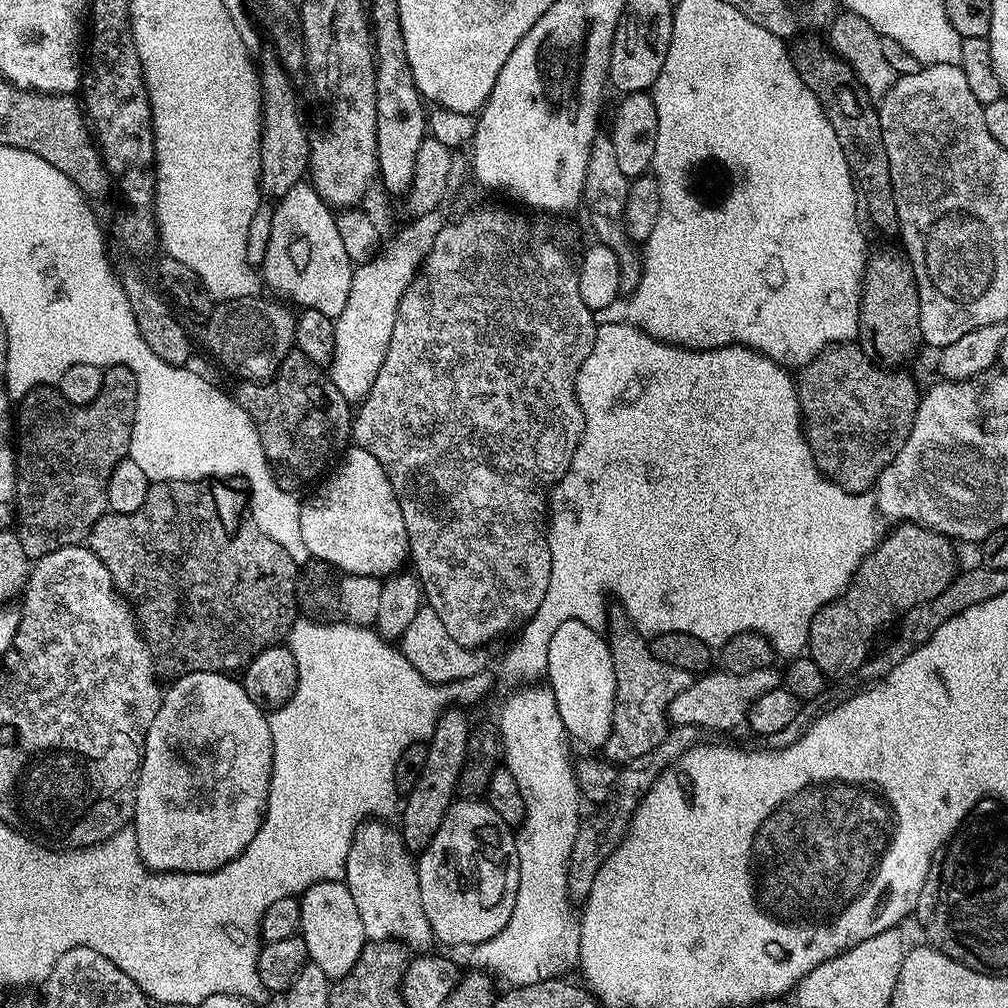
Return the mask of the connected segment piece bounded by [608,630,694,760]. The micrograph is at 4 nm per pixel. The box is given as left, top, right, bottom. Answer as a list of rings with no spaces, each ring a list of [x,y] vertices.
[[[635,630],[611,637],[610,647],[616,679],[616,736],[612,737],[608,751],[612,756],[629,757],[631,760],[642,758],[642,754],[652,756],[670,729],[668,706],[674,697],[682,694],[682,690],[691,686],[693,673],[678,670],[678,666],[666,666],[666,662],[658,662],[649,641]]]

